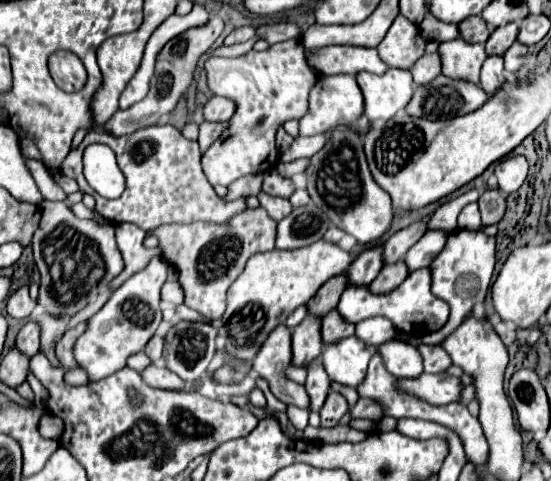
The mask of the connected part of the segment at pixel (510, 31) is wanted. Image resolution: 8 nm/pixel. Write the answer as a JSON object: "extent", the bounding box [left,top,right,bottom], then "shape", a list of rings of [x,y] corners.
{"extent":[486,23,518,55],"shape":[[[508,23],[504,27],[496,27],[486,41],[486,53],[504,55],[506,49],[516,41],[516,37],[518,37],[518,23]]]}

